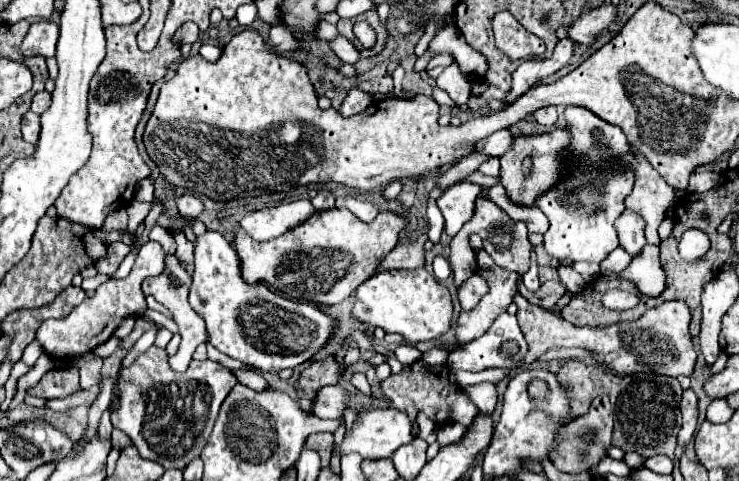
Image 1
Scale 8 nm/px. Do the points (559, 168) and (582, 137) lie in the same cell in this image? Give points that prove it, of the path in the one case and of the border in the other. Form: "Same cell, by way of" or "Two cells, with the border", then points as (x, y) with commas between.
Two cells, with the border (566, 127), (569, 128), (569, 130), (571, 131), (571, 143), (568, 145), (568, 151), (570, 152)

